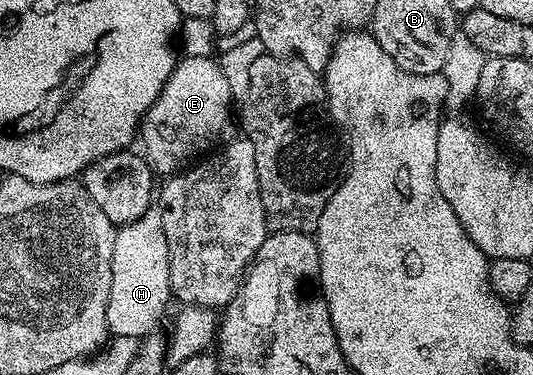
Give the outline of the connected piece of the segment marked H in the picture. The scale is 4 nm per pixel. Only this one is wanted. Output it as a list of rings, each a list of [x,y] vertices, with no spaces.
[[[152,208],[137,221],[129,223],[128,226],[118,227],[111,261],[107,322],[117,322],[119,326],[119,322],[131,320],[133,330],[144,330],[150,334],[158,327],[155,325],[162,320],[163,313],[167,310],[167,301],[170,303],[172,298],[169,248],[161,224],[161,213],[158,209]]]

